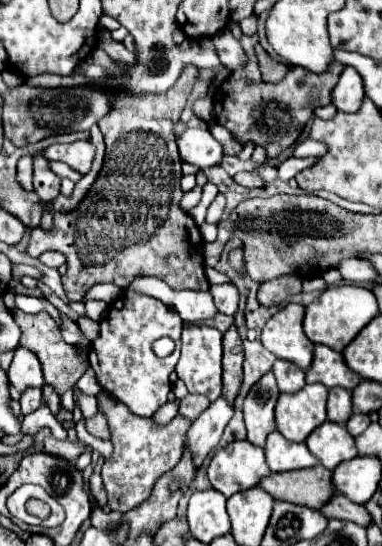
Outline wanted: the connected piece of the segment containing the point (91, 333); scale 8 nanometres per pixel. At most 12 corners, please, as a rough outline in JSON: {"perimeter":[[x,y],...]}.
{"perimeter":[[79,317],[77,327],[91,342],[99,335],[99,323]]}

